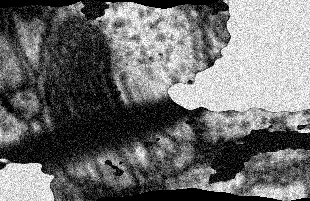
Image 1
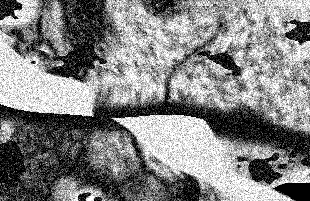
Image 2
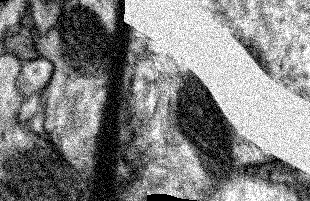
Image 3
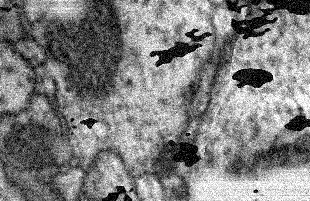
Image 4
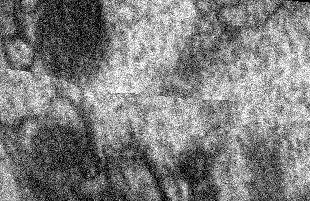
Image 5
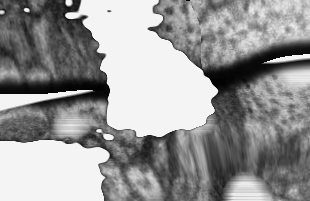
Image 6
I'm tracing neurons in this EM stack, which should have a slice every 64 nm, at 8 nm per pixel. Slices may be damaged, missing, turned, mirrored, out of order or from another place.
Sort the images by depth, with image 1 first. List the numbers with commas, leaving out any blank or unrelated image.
1, 4, 5, 6, 3, 2

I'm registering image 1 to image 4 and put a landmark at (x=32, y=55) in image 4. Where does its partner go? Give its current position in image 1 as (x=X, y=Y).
(x=28, y=105)

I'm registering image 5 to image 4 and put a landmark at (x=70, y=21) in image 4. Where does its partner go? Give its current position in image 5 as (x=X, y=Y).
(x=62, y=18)

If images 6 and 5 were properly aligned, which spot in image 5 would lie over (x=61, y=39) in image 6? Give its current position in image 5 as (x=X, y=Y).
(x=49, y=22)

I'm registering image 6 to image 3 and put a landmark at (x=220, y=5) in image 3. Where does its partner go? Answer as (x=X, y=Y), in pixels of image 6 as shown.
(x=212, y=57)

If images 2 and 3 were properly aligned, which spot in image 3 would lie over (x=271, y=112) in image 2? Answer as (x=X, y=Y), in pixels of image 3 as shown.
(x=264, y=39)

